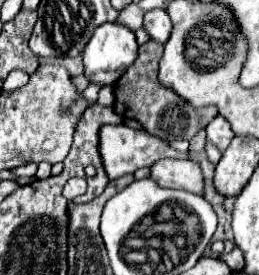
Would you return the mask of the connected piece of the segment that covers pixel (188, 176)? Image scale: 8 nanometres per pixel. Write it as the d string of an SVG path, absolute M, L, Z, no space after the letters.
M160 159L150 167L150 179L160 187L184 189L202 195L204 177L196 163L188 159Z

